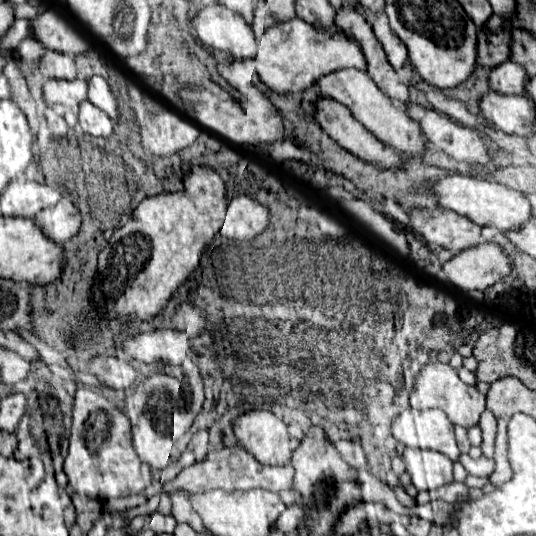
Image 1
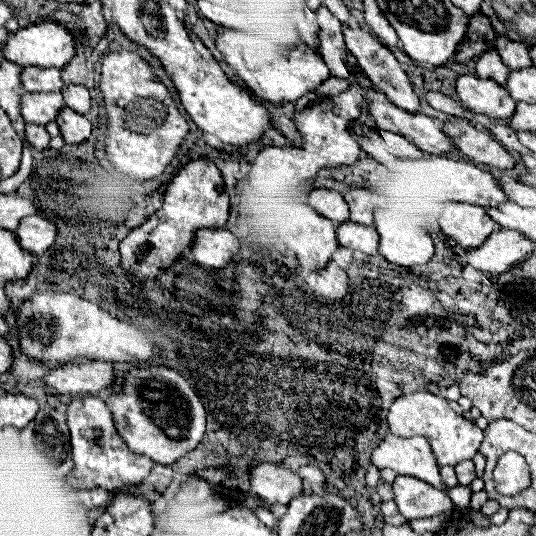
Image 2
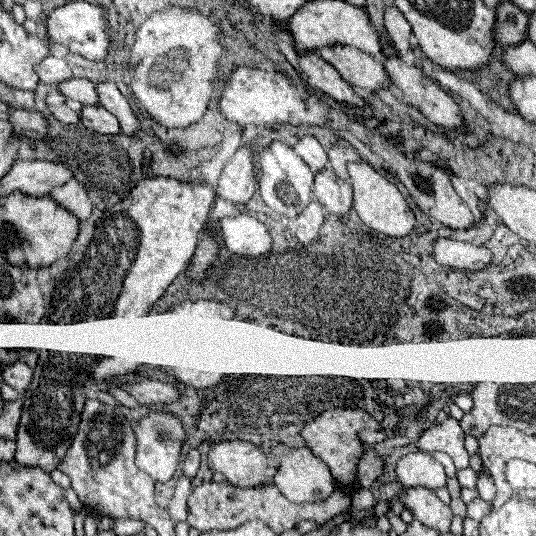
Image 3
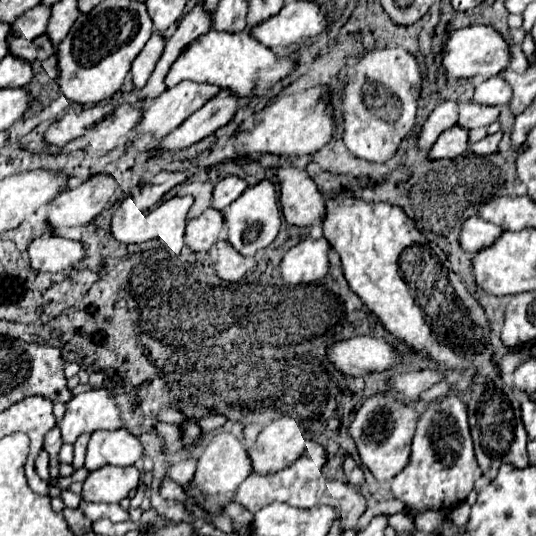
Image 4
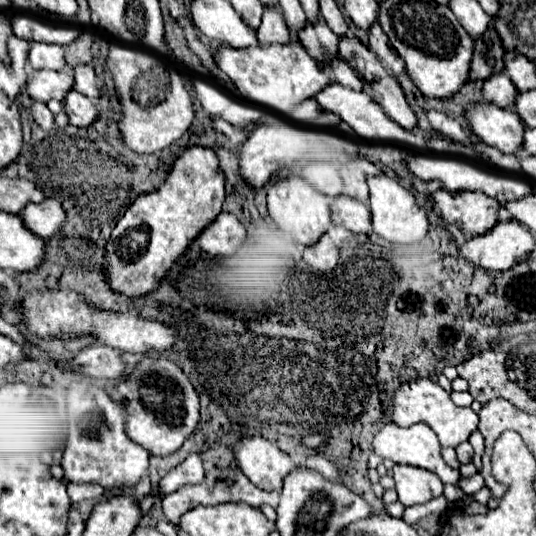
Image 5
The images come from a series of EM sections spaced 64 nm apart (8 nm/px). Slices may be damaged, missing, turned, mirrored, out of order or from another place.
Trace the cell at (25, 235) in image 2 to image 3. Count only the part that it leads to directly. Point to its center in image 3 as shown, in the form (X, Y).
(73, 195)

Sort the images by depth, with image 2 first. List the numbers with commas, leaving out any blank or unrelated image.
2, 5, 1, 4, 3

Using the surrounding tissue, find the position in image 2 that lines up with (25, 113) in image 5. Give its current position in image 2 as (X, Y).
(27, 133)

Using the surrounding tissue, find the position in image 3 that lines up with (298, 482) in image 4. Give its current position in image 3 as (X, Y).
(230, 503)

